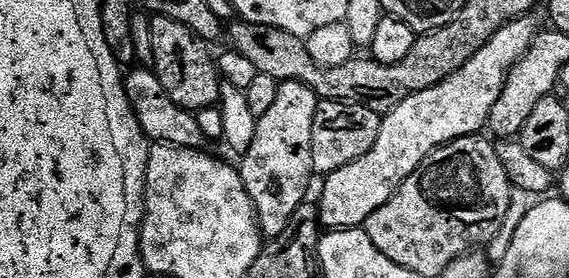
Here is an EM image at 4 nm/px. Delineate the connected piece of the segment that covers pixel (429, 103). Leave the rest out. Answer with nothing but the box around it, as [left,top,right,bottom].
[319,16,539,228]

